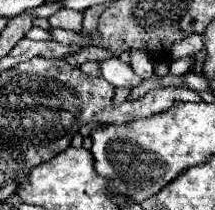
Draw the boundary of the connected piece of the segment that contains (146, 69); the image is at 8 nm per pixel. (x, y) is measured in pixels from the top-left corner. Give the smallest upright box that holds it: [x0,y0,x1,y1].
[129,49,153,79]

